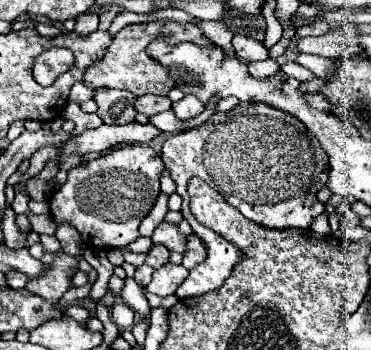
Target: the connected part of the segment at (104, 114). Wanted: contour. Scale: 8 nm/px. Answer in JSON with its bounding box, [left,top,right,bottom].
[94,88,136,124]

